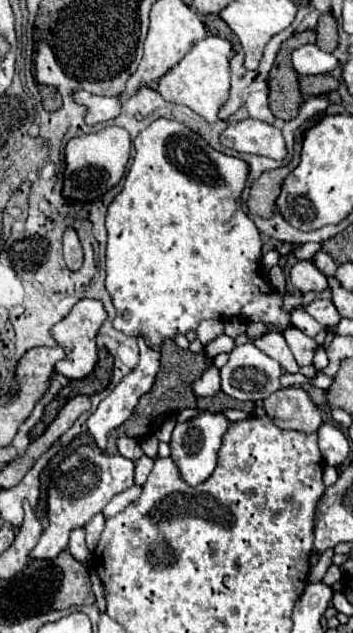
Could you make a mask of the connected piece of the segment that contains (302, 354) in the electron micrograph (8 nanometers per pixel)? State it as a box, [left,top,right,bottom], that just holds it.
[284,328,316,366]

